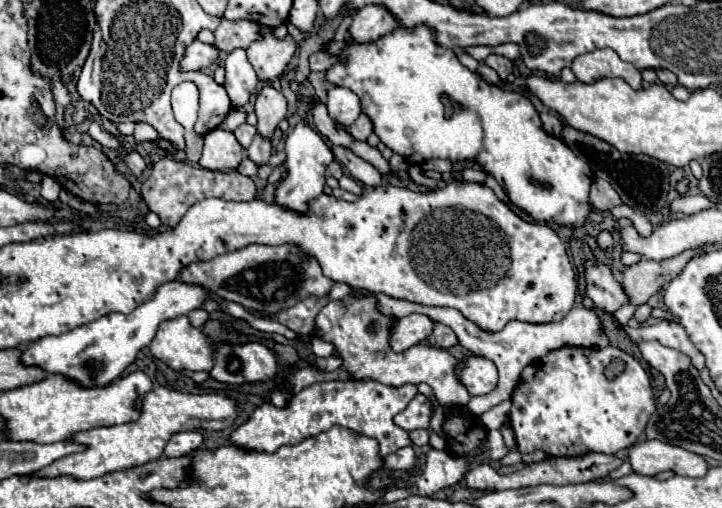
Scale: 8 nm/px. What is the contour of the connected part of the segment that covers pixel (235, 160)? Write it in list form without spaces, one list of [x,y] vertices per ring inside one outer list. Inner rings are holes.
[[[216,128],[204,136],[204,150],[198,164],[208,170],[238,168],[244,156],[246,156],[244,148],[240,148],[240,142],[236,140],[236,136],[228,130]]]

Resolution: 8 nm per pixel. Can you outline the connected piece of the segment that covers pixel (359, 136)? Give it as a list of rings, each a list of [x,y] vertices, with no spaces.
[[[360,114],[358,120],[348,128],[348,132],[356,138],[356,140],[366,140],[372,134],[372,122],[368,120],[368,116]]]

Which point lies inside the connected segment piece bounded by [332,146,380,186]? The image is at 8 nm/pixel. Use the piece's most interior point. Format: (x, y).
(360, 169)

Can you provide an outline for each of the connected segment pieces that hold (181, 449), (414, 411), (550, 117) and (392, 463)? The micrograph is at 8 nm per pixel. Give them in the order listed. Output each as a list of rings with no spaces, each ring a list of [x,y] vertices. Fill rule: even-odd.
[[[176,432],[166,444],[166,456],[184,456],[198,450],[202,444],[200,432]]]
[[[416,394],[406,406],[406,410],[394,416],[394,422],[406,432],[412,432],[418,428],[430,428],[432,412],[434,412],[434,404],[426,396]]]
[[[542,114],[540,118],[542,118],[542,122],[544,122],[544,130],[546,130],[548,134],[552,134],[552,136],[560,136],[560,132],[562,132],[562,122],[560,122],[554,114]]]
[[[404,446],[400,450],[396,450],[394,454],[384,458],[384,468],[388,470],[410,470],[414,466],[416,454],[414,454],[414,446]]]

